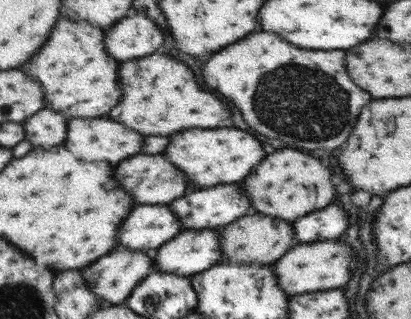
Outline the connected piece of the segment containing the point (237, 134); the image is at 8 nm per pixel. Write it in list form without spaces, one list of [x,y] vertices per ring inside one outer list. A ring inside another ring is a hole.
[[[230,124],[207,130],[193,128],[179,132],[171,136],[169,148],[161,153],[187,175],[189,188],[192,190],[209,188],[221,183],[239,183],[249,176],[249,172],[266,156],[263,142],[258,140],[253,132],[249,133]]]

